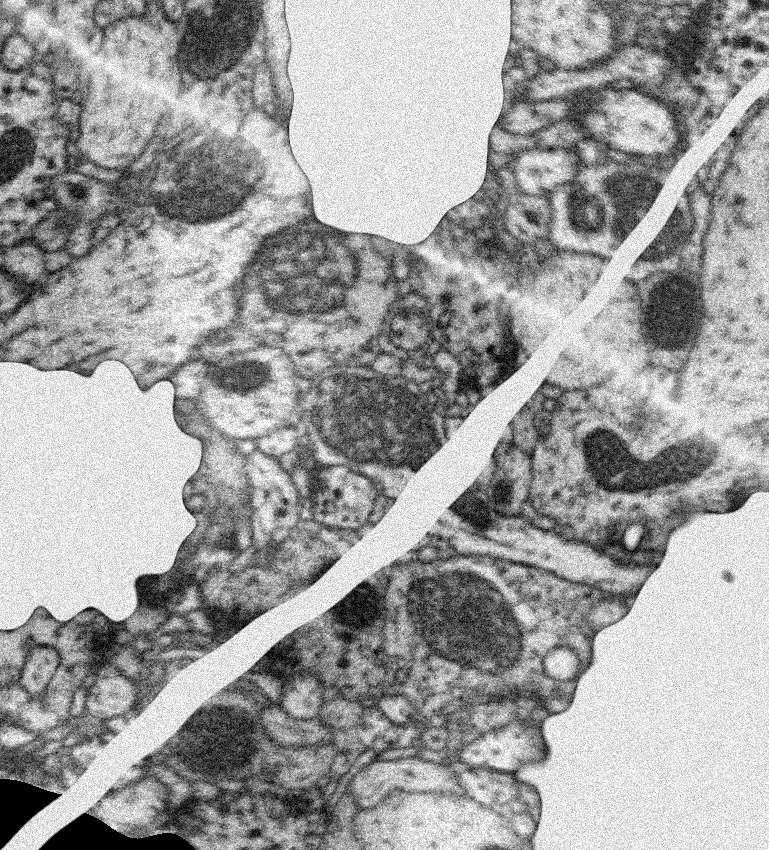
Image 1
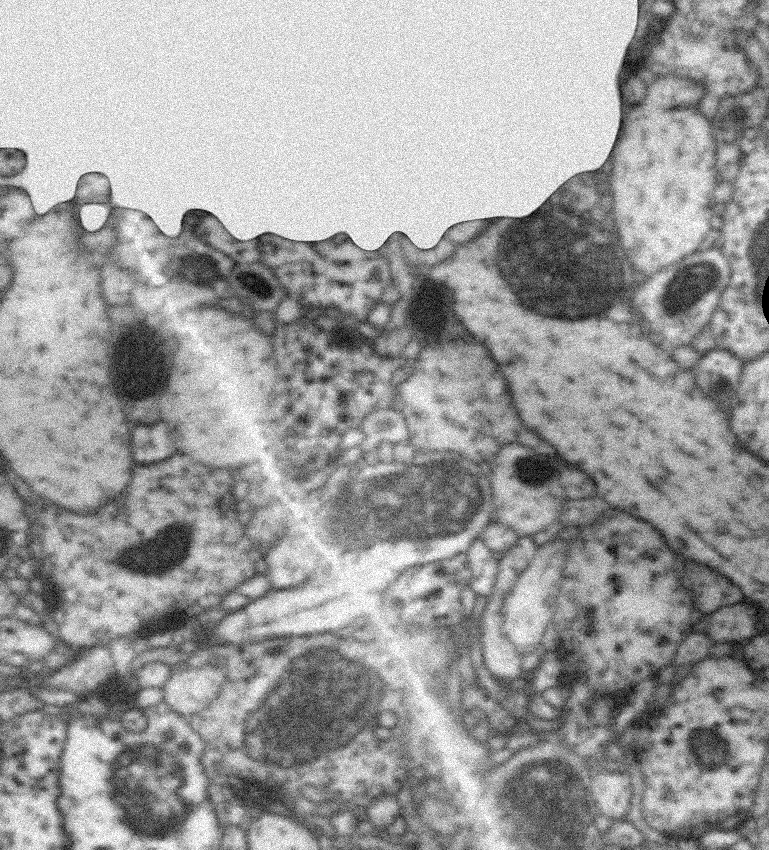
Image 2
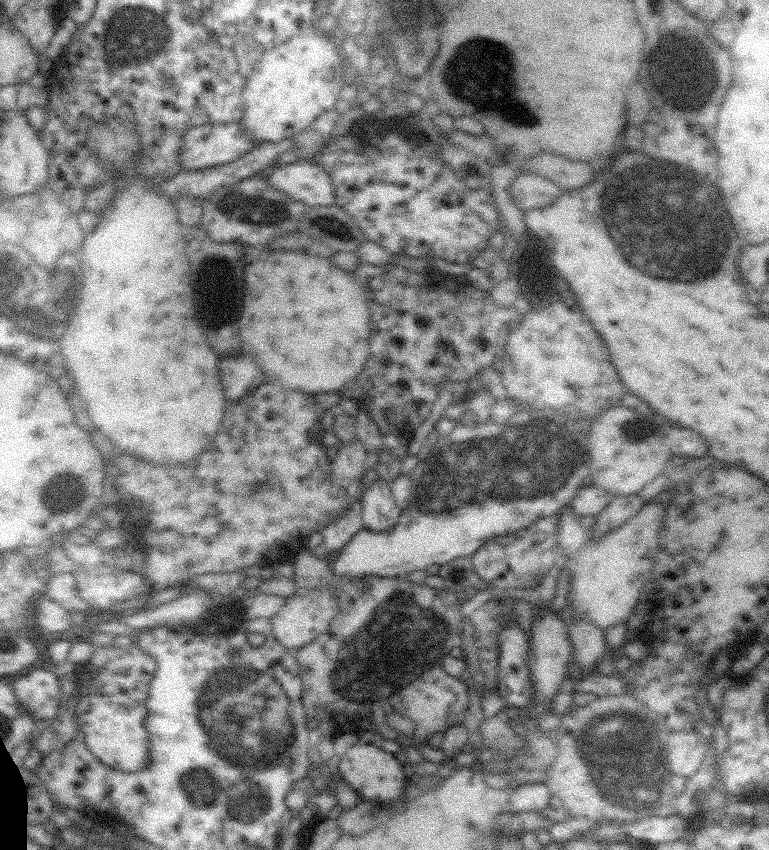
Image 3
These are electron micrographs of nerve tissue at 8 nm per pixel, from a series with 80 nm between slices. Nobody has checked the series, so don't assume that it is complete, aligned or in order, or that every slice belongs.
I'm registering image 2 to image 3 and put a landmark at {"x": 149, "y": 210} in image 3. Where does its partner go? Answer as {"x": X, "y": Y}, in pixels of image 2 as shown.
{"x": 65, "y": 285}

